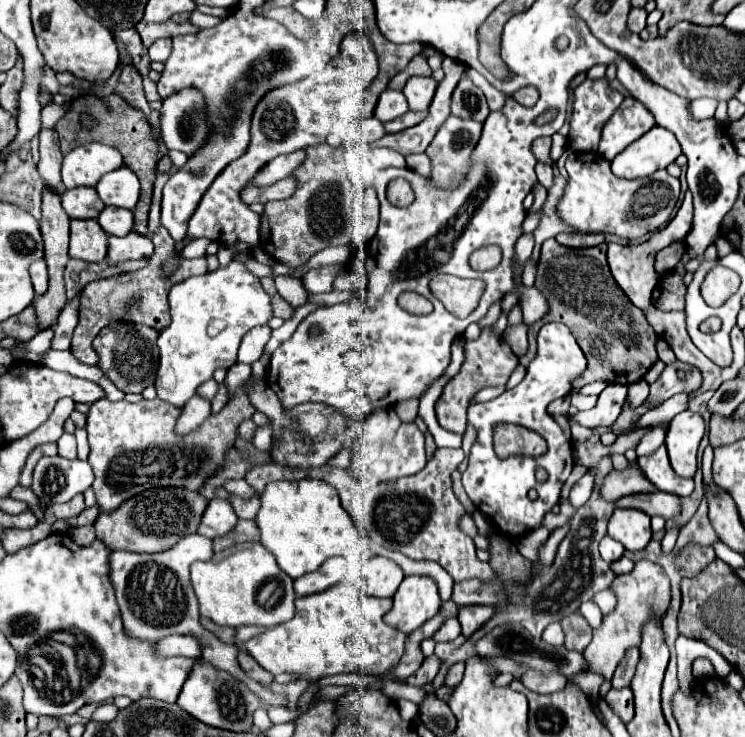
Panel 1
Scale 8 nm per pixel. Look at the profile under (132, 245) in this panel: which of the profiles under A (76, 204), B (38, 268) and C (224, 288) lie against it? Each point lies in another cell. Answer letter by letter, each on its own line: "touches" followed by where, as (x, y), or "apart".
A: apart
B: apart
C: apart

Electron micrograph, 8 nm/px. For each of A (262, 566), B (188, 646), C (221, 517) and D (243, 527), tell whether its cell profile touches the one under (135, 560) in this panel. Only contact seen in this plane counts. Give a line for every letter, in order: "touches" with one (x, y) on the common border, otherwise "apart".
A: touches (192, 584)
B: touches (186, 634)
C: touches (204, 536)
D: touches (212, 547)

